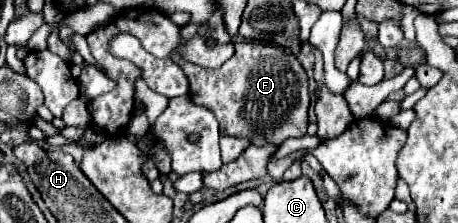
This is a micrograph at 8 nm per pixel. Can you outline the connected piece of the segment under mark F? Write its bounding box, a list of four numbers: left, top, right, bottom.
[171,42,309,146]

